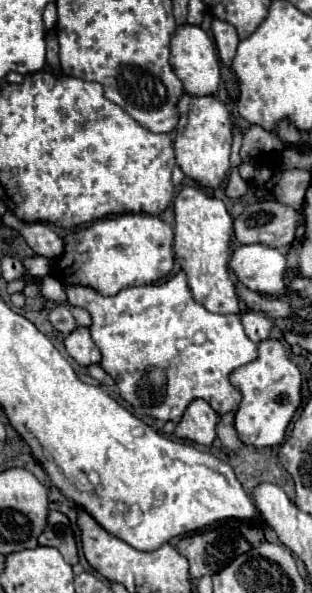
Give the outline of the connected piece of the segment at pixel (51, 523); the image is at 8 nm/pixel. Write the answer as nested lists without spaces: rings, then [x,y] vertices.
[[[50,511],[48,515],[48,527],[38,539],[40,545],[50,545],[60,551],[66,563],[76,565],[78,563],[78,547],[74,539],[74,531],[70,525],[70,519],[60,511]]]

